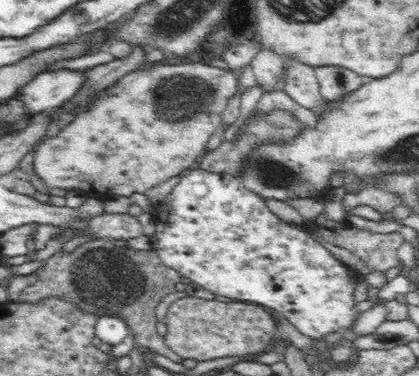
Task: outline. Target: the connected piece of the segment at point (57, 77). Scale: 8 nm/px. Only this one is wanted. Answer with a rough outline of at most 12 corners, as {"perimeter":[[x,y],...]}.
{"perimeter":[[44,71],[20,88],[29,114],[58,109],[87,71]]}

